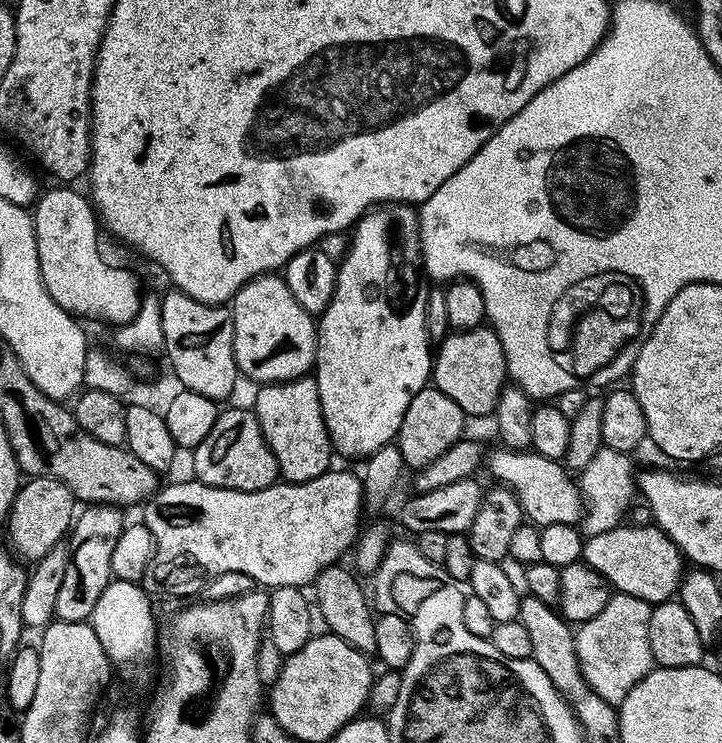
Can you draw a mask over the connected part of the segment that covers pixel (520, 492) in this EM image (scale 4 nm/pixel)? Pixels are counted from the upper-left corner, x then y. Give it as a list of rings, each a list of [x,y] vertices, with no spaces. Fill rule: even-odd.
[[[502,446],[489,455],[489,466],[493,476],[498,479],[495,481],[516,493],[525,517],[537,527],[553,525],[554,522],[577,525],[581,521],[584,497],[575,479],[570,478],[569,471],[559,461],[538,455],[534,450],[520,452]]]

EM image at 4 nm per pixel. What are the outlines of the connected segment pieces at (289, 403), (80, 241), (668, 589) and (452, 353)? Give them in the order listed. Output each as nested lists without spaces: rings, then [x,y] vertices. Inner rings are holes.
[[[311,375],[300,376],[285,384],[263,385],[259,391],[254,411],[258,426],[262,426],[262,438],[266,438],[266,446],[270,446],[276,459],[277,473],[287,483],[305,484],[329,471],[333,467],[334,449],[326,430],[315,379]]]
[[[58,186],[37,197],[32,208],[43,285],[54,302],[73,316],[104,320],[112,326],[129,324],[144,297],[139,278],[106,262],[98,244],[98,218],[91,201],[70,186]]]
[[[621,524],[584,541],[583,563],[607,578],[613,589],[651,604],[671,599],[683,579],[684,556],[667,534],[651,525]]]
[[[481,326],[465,332],[453,331],[439,341],[435,349],[432,365],[434,386],[446,394],[446,398],[454,398],[465,417],[491,417],[508,379],[506,354],[498,334],[491,326]]]

